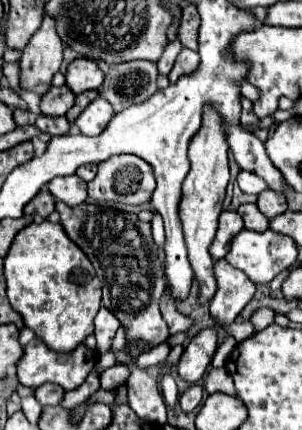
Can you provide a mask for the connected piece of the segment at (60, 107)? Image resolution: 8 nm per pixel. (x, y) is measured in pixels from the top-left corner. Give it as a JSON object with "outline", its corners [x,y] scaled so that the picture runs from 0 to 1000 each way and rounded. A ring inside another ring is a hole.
{"outline":[[[209,198],[209,202],[169,202],[142,230],[136,230],[136,263],[142,267],[215,267],[248,235],[248,216]]]}

